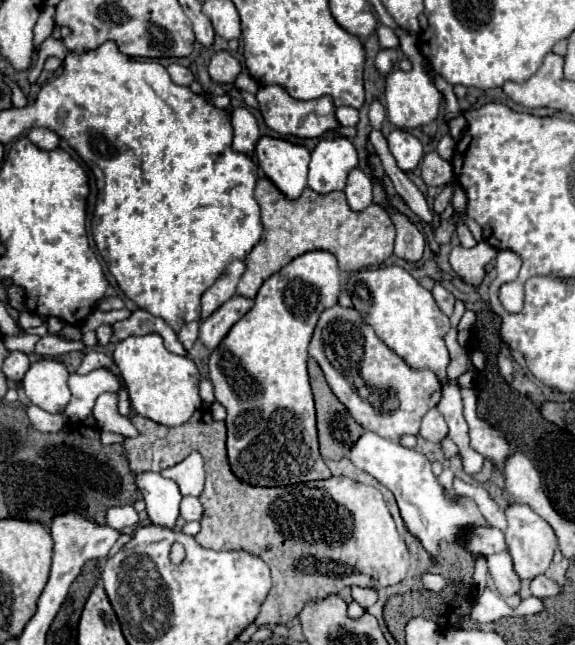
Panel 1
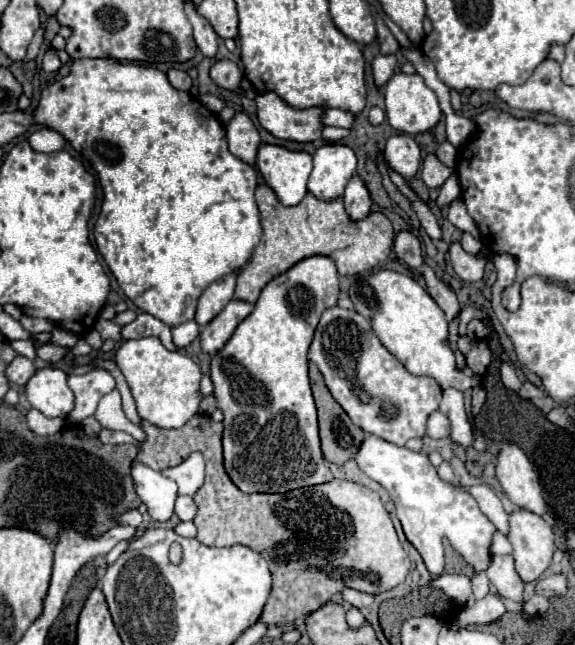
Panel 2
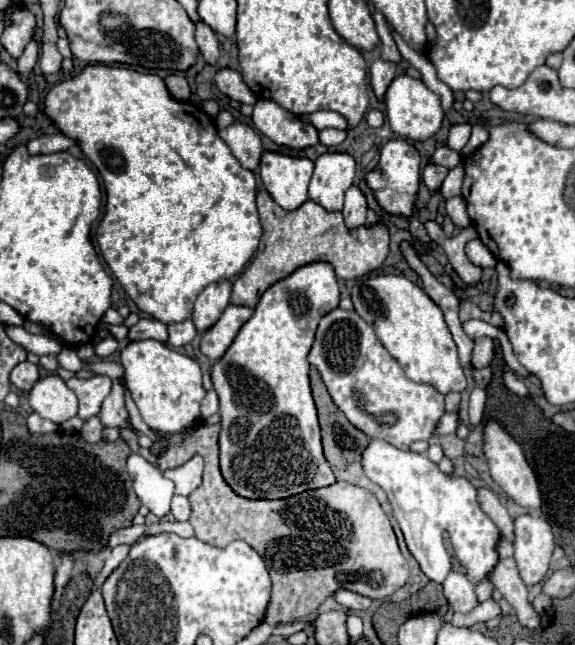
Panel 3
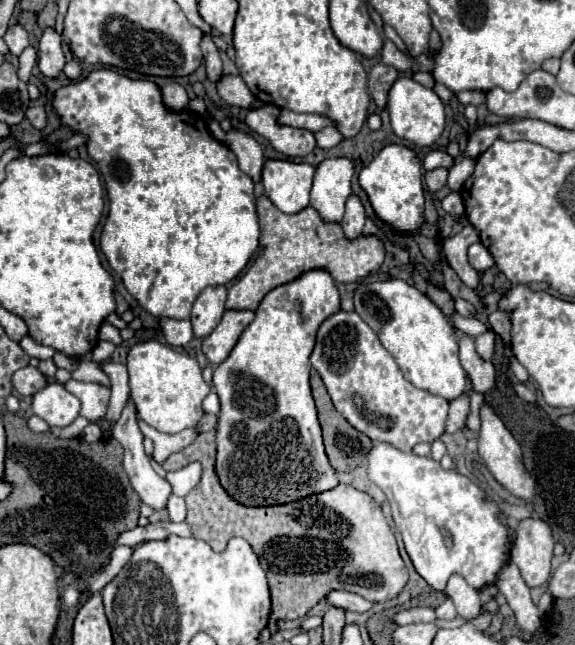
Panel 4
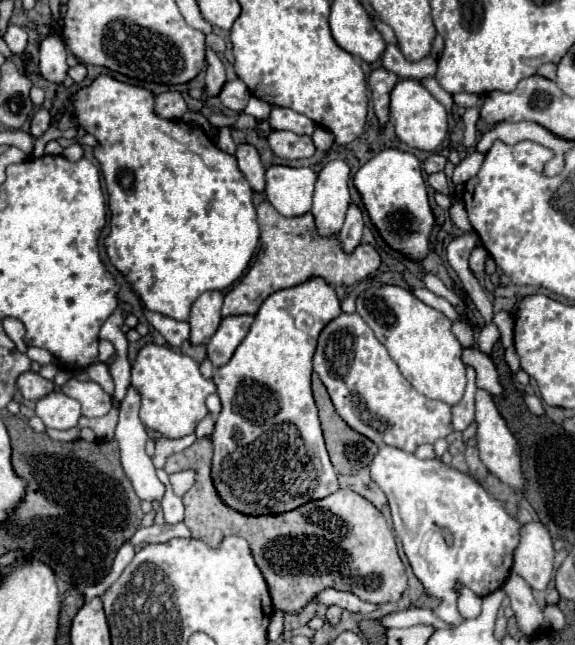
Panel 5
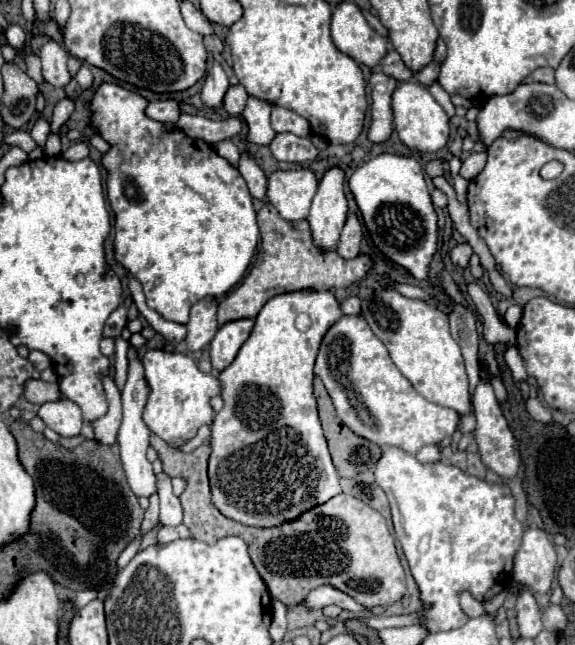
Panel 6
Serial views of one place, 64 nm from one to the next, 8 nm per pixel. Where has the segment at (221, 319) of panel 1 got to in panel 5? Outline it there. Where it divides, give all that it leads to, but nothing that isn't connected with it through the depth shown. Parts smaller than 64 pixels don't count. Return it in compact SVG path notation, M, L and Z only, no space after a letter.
M228 316L220 322L216 334L208 340L206 350L214 368L220 368L230 362L232 354L248 334L254 316Z

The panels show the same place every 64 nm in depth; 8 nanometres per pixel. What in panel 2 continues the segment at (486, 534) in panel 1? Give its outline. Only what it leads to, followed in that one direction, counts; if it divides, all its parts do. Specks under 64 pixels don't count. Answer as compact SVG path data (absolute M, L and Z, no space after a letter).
M496 532L494 534L492 554L512 554L512 544L508 542L508 538L502 532Z

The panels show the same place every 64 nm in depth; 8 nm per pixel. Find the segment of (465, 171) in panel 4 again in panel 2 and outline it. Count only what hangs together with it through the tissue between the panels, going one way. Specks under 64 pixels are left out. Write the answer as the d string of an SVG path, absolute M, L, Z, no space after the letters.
M452 172L452 176L442 184L440 194L436 198L436 204L438 206L448 206L456 198L460 198L460 180L458 180L458 174Z

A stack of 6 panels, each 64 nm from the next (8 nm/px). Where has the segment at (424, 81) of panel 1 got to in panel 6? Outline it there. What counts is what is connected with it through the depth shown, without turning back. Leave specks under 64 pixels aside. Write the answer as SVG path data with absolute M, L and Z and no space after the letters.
M402 82L398 84L394 96L392 96L392 110L394 110L394 124L400 140L414 150L420 152L438 152L446 146L450 136L450 124L448 116L442 110L442 106L432 98L426 86L418 82Z

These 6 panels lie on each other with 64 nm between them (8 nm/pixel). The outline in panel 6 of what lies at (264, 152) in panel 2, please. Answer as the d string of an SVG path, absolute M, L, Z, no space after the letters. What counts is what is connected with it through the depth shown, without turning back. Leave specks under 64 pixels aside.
M278 170L268 178L268 202L288 222L308 218L318 180L310 170Z

